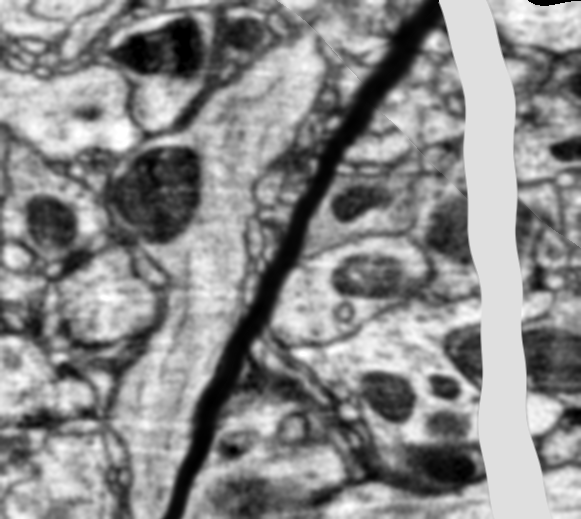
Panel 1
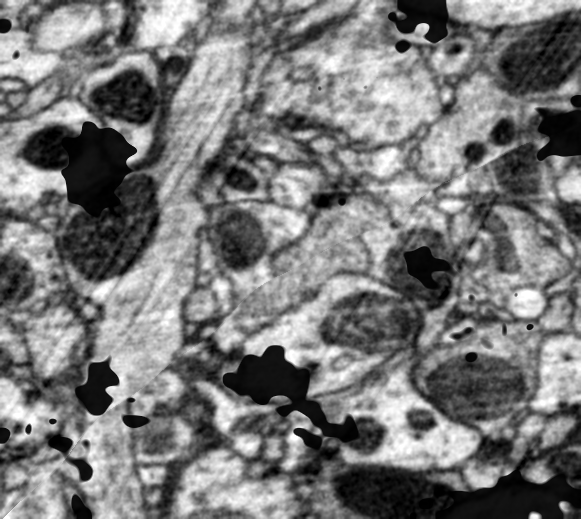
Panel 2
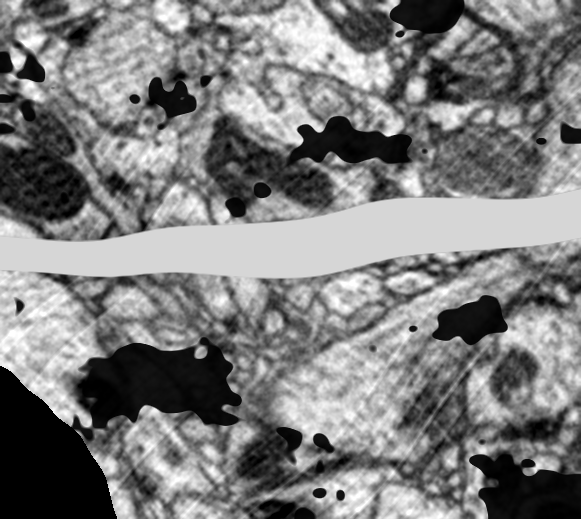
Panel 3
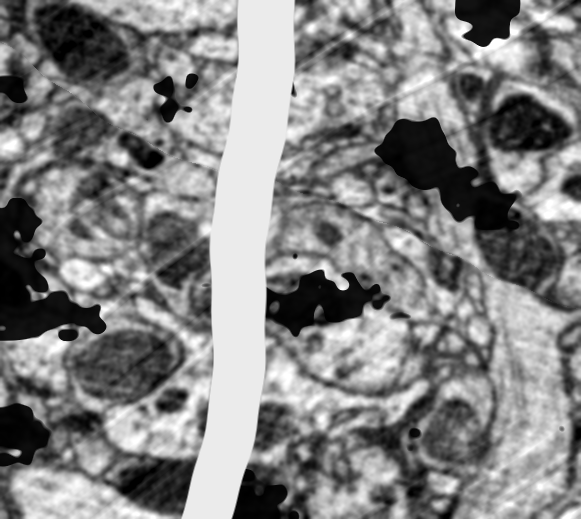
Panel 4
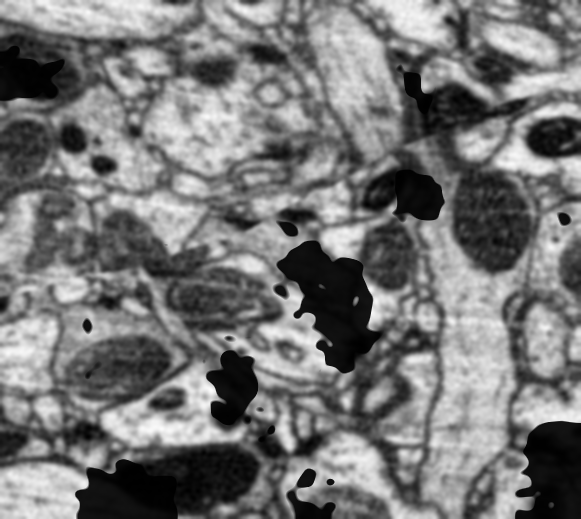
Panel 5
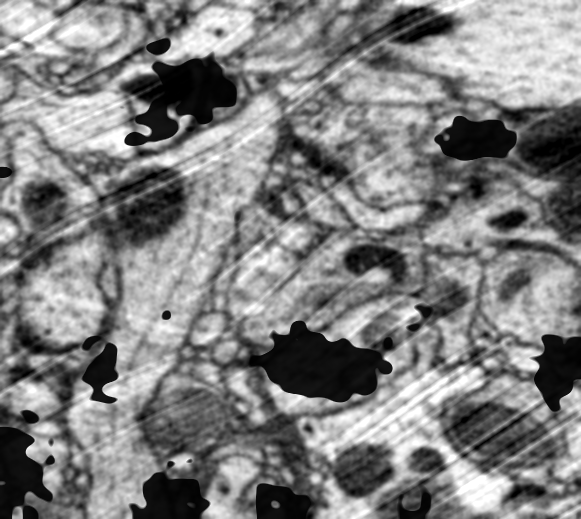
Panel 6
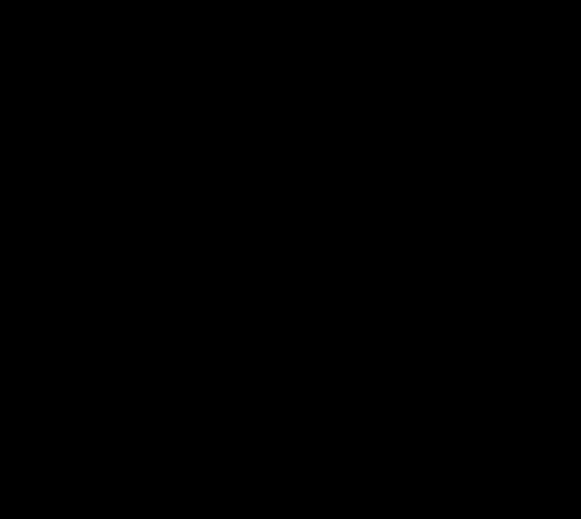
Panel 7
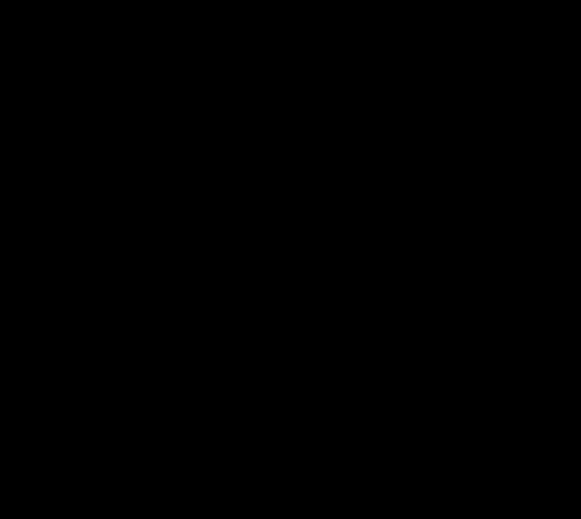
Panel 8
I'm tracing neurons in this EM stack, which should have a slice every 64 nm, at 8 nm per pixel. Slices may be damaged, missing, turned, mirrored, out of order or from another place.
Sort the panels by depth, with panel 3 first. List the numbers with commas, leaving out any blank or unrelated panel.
3, 6, 1, 4, 2, 5

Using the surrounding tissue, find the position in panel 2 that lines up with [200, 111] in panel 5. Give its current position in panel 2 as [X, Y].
[380, 76]

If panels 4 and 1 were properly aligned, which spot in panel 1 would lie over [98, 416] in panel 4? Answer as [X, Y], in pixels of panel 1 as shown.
[565, 411]

